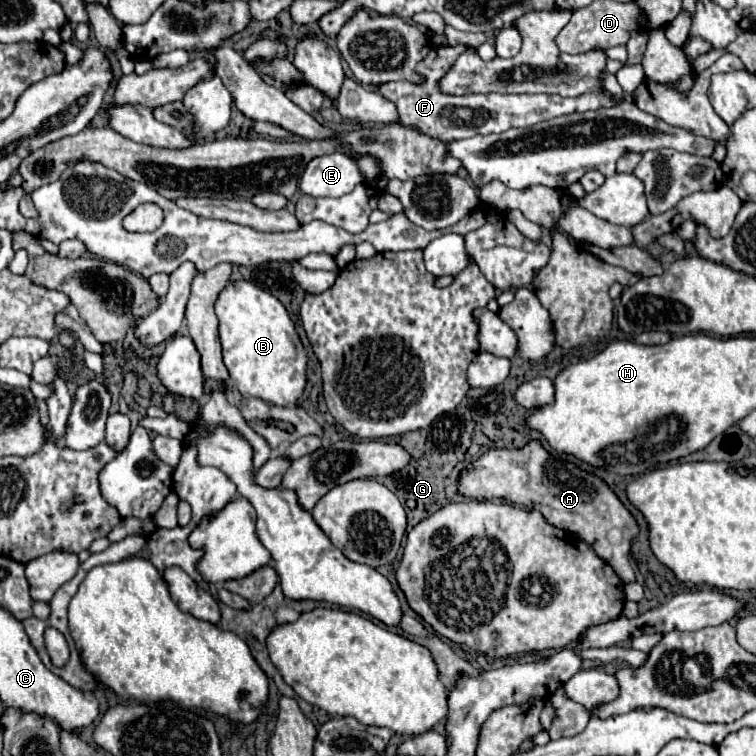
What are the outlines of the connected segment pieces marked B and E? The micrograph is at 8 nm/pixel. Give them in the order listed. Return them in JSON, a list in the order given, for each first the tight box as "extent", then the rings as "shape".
[{"extent":[216,281,308,405],"shape":[[[230,281],[216,301],[216,315],[220,319],[224,365],[232,385],[244,397],[258,397],[268,405],[296,405],[306,387],[308,355],[284,305],[250,281]]]},{"extent":[300,153,366,197],"shape":[[[344,153],[314,157],[300,179],[300,191],[312,197],[342,197],[358,183],[366,183],[356,163]]]}]

